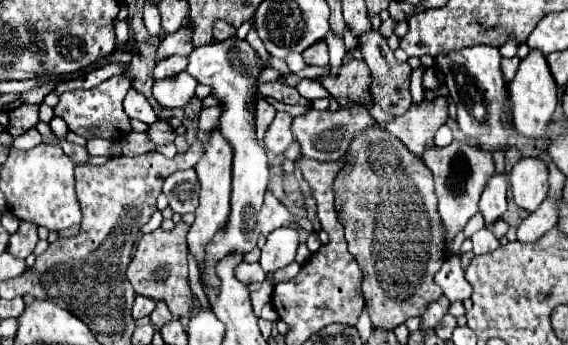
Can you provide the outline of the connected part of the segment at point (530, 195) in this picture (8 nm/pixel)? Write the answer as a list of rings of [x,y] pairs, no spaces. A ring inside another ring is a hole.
[[[524,158],[516,162],[510,172],[510,188],[514,202],[524,210],[534,212],[550,190],[546,164],[538,158]]]

